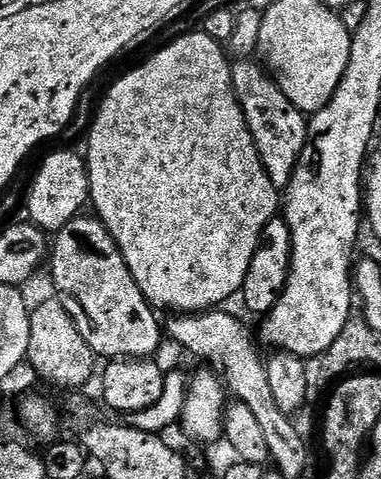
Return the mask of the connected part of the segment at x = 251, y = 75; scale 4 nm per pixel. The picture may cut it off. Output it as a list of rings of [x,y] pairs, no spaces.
[[[237,61],[232,64],[233,92],[237,94],[241,112],[271,181],[277,188],[284,189],[288,187],[295,165],[309,140],[307,115],[291,105],[291,101],[287,101],[272,74],[266,73],[260,66],[257,68],[253,63],[255,62]]]

